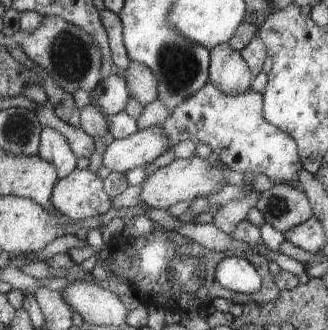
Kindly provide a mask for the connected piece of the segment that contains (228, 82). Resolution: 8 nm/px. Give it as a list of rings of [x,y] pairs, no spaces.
[[[230,43],[220,44],[211,50],[211,82],[219,86],[224,93],[238,94],[246,93],[253,89],[252,83],[255,74],[252,73],[251,66],[248,65],[246,58],[239,50],[231,47]]]

